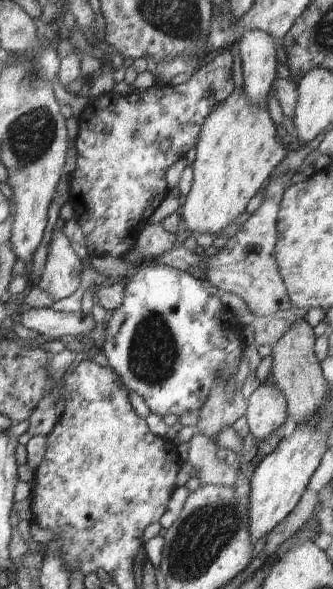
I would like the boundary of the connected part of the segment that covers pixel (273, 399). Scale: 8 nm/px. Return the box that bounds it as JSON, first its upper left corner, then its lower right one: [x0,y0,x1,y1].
[244,381,288,443]

